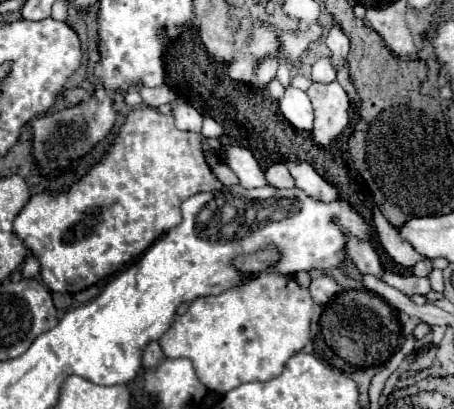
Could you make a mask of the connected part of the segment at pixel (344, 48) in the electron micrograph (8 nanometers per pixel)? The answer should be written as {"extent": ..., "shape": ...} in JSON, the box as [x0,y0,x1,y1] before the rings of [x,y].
{"extent":[326,25,350,71],"shape":[[[334,25],[326,37],[326,45],[330,49],[330,61],[332,61],[332,67],[336,71],[340,71],[344,67],[344,61],[346,61],[346,55],[348,55],[348,49],[350,49],[350,41],[348,37],[338,29],[338,25]]]}

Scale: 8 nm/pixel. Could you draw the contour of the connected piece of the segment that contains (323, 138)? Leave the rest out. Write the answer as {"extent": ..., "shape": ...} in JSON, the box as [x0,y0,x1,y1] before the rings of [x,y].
{"extent":[308,81,350,145],"shape":[[[338,81],[322,85],[312,83],[308,97],[312,101],[316,119],[312,137],[316,145],[328,145],[350,121],[350,99]]]}

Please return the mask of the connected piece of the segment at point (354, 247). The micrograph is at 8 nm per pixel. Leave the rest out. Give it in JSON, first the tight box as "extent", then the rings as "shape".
{"extent":[346,233,382,277],"shape":[[[346,233],[346,255],[360,273],[372,273],[376,277],[382,277],[380,259],[368,239],[358,239]]]}

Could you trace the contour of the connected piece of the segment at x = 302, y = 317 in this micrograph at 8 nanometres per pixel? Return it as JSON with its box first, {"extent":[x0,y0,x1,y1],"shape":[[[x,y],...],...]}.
{"extent":[160,245,314,393],"shape":[[[270,245],[260,249],[252,255],[238,255],[234,257],[234,267],[240,271],[251,274],[253,277],[244,279],[240,285],[226,289],[216,297],[200,297],[194,301],[184,315],[178,317],[174,329],[168,329],[160,339],[162,351],[166,357],[188,357],[194,363],[198,379],[216,393],[228,393],[230,389],[248,383],[248,381],[270,381],[278,377],[286,365],[286,361],[300,353],[306,343],[310,341],[310,317],[314,301],[308,295],[308,289],[300,287],[294,275],[280,275],[270,271],[274,263],[280,261],[280,251]]]}

